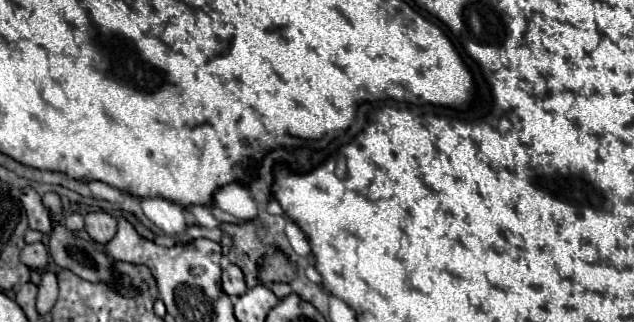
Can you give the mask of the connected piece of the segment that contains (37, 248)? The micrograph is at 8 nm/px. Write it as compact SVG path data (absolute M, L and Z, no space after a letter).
M31 243L25 245L25 249L21 251L21 261L29 267L29 269L45 269L47 267L47 249L43 247L43 243Z

